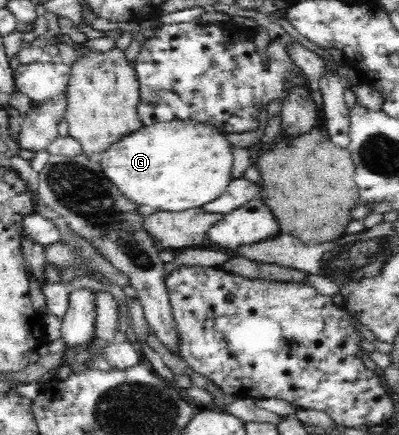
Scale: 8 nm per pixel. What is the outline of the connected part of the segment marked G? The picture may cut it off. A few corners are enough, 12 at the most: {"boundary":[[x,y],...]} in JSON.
{"boundary":[[212,124],[143,126],[100,153],[122,197],[202,207],[232,179]]}

